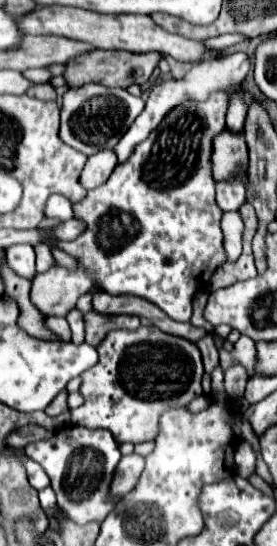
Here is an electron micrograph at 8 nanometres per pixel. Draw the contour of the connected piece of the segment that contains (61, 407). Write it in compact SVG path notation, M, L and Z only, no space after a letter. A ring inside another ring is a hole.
M63 390L63 392L59 392L57 396L55 396L55 400L45 408L45 414L47 416L59 416L61 412L67 412L69 410L69 406L67 406L67 390Z

